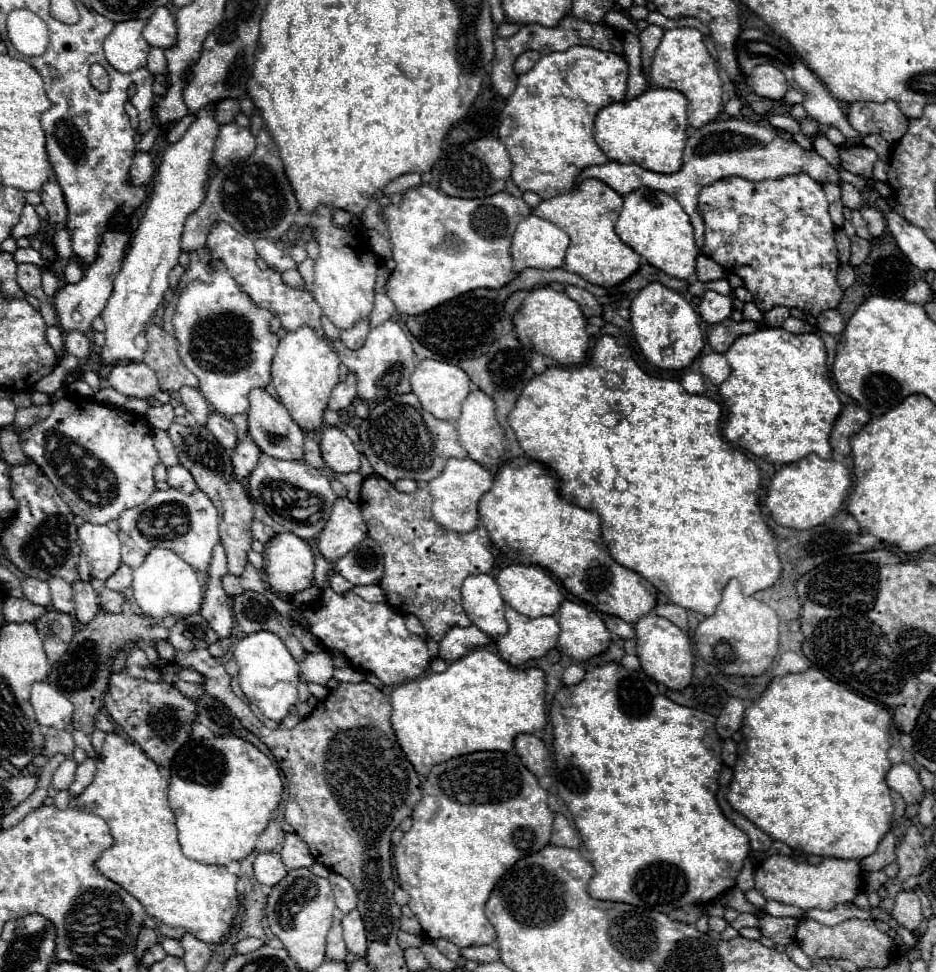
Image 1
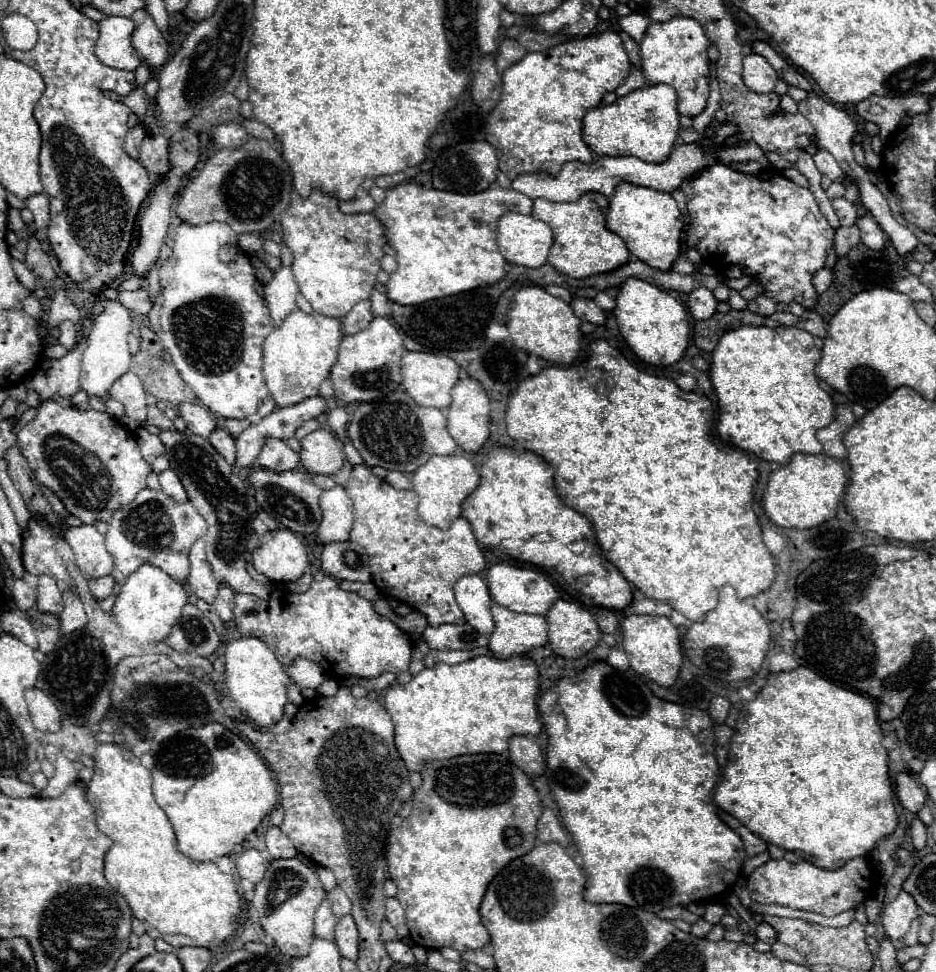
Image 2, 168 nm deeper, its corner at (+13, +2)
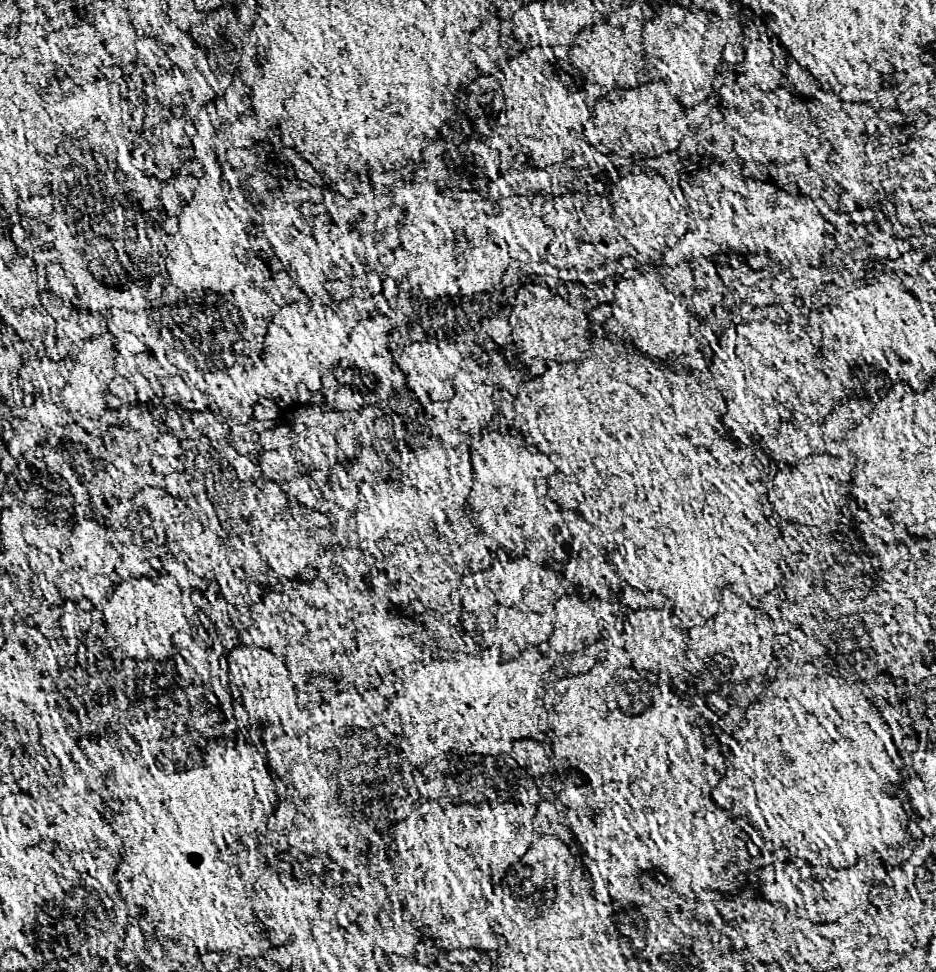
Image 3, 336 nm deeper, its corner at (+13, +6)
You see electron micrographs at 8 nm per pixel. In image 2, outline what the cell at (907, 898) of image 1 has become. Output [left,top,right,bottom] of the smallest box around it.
[880,892,920,940]

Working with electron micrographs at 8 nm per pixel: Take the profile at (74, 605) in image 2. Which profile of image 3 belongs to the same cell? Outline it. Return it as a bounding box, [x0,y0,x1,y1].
[60,600,90,638]

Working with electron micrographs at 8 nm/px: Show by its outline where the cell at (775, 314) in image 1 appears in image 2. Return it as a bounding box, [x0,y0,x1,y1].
[748,296,776,316]

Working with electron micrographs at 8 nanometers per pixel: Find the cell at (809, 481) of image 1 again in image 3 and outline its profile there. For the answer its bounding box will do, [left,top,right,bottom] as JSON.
[768,452,850,526]

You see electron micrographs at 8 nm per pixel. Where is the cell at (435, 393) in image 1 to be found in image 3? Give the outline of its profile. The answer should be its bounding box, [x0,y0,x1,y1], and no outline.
[398,340,462,400]

